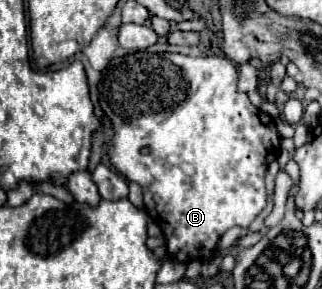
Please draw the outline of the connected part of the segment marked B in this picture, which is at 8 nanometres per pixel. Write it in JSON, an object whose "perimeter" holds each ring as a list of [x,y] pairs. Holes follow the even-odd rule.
{"perimeter":[[[135,51],[135,53],[127,53],[123,57],[115,57],[109,61],[107,69],[101,75],[99,81],[99,105],[103,109],[103,113],[109,117],[111,127],[113,127],[113,137],[105,141],[107,145],[107,155],[111,165],[115,167],[117,173],[121,173],[123,177],[127,177],[129,181],[135,181],[141,185],[143,189],[143,197],[145,197],[145,207],[149,217],[161,227],[165,241],[167,241],[167,255],[175,257],[177,261],[191,261],[191,259],[211,259],[213,251],[217,249],[217,241],[219,237],[235,227],[247,227],[251,225],[251,221],[267,207],[267,189],[265,189],[265,173],[271,161],[277,159],[279,155],[279,143],[281,137],[275,129],[275,121],[265,115],[261,109],[253,107],[253,103],[249,101],[247,93],[241,93],[237,89],[237,81],[239,81],[239,73],[233,67],[233,63],[227,57],[221,55],[211,55],[211,57],[191,57],[191,55],[181,55],[181,53],[149,53],[149,51]],[[141,147],[151,147],[149,155],[141,153]]]}

